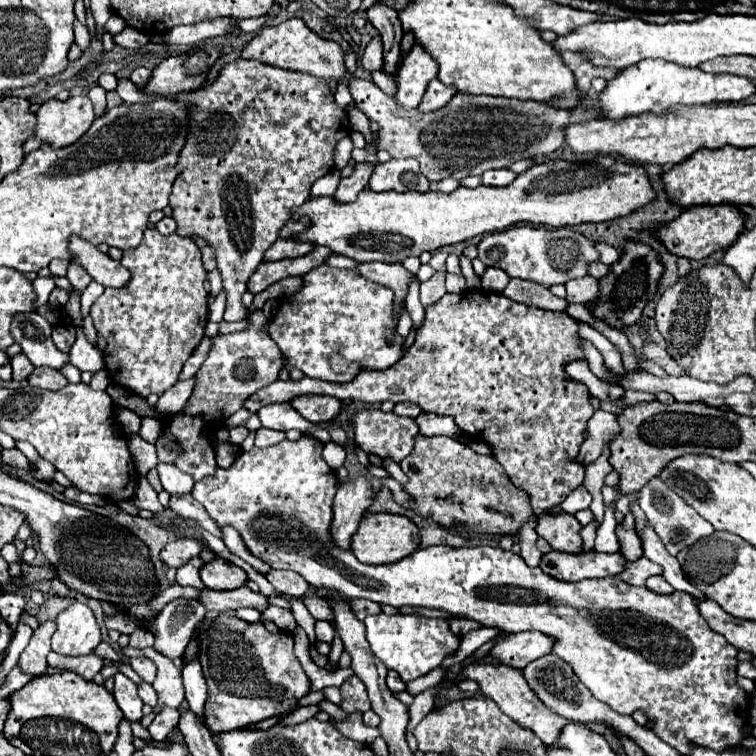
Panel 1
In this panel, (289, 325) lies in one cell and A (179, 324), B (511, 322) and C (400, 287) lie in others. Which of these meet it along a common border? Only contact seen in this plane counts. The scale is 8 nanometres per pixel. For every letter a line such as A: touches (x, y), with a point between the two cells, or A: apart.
A: apart
B: touches (356, 375)
C: touches (384, 286)

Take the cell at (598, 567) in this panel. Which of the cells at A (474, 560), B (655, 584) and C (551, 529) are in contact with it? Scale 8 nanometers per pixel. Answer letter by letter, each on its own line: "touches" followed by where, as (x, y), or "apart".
A: touches (573, 581)
B: apart
C: touches (569, 552)

